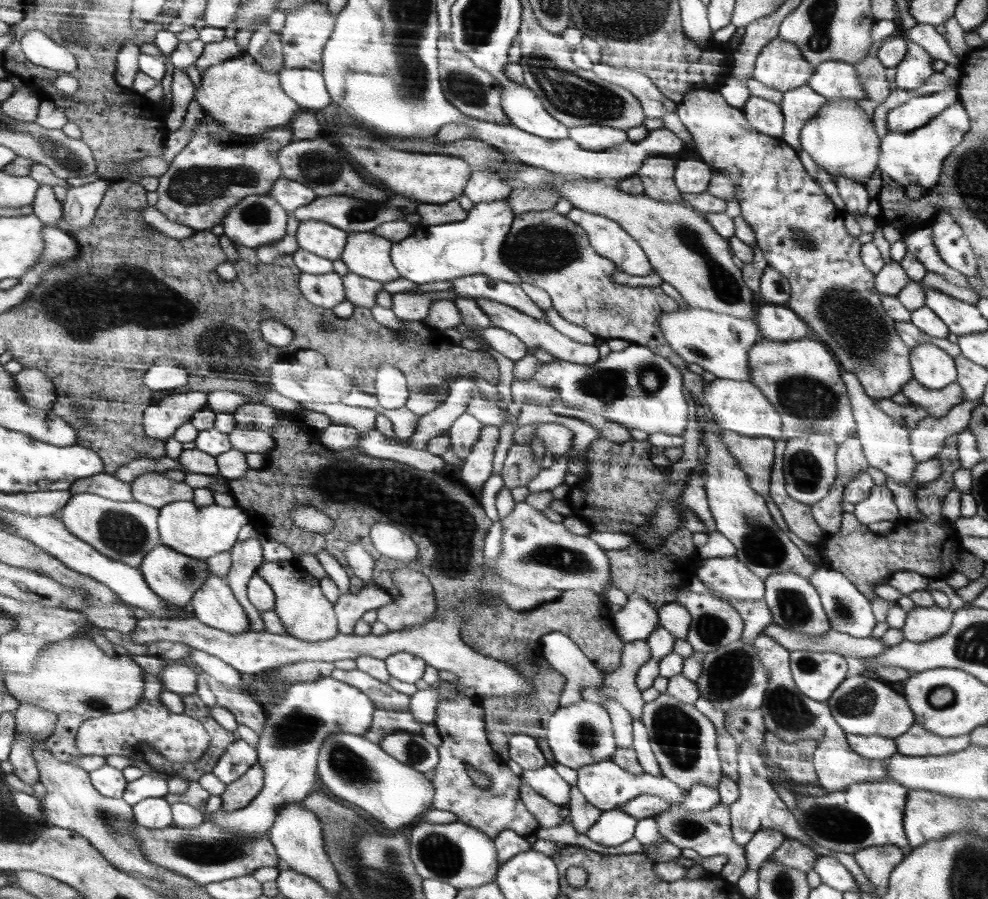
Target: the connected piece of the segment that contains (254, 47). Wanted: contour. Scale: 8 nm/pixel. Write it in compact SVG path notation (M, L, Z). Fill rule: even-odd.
M267 22L254 31L245 49L266 72L279 72L283 68L283 48L279 32L272 31Z

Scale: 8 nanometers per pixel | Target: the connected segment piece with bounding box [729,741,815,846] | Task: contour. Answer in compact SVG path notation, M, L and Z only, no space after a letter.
M743 741L738 746L737 754L739 779L739 797L730 806L732 838L736 844L745 846L750 842L756 831L773 828L779 830L784 836L800 841L805 845L813 845L815 842L804 832L801 824L798 824L793 812L785 805L785 802L776 794L770 780L770 772L763 762L755 744Z

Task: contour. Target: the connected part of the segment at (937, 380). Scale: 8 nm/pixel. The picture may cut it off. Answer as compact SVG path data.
M931 342L917 344L910 356L914 380L930 389L944 389L958 381L958 367L955 358Z

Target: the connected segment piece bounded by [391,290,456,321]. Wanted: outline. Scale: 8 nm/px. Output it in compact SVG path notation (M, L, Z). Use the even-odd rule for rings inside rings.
M450 290L428 293L395 293L392 295L391 309L402 321L422 321L427 317L430 305L440 299L455 300L456 296Z

